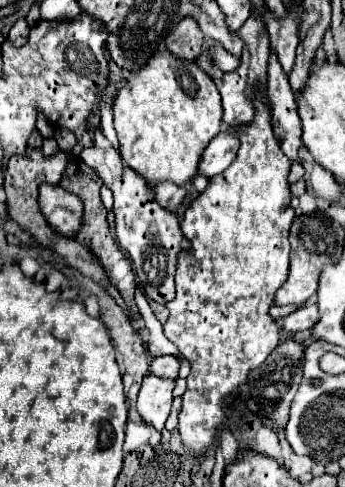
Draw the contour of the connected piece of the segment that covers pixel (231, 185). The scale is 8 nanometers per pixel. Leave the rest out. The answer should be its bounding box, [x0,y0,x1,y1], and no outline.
[164,101,294,459]

